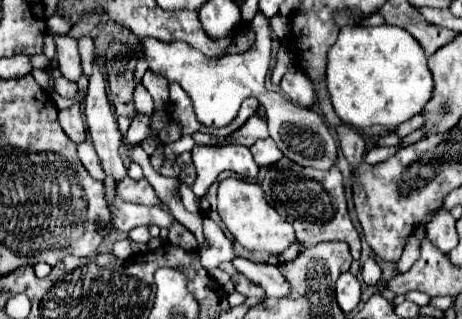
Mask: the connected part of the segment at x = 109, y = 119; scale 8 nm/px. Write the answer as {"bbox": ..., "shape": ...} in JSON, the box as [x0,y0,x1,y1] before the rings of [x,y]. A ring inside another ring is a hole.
{"bbox":[85,59,125,181],"shape":[[[95,59],[93,75],[89,79],[89,89],[85,97],[85,117],[87,127],[91,133],[91,141],[95,145],[95,151],[101,159],[101,167],[107,175],[111,175],[117,181],[125,177],[125,165],[119,159],[119,147],[121,147],[121,131],[117,125],[117,117],[111,111],[111,105],[105,95],[105,81],[101,73],[101,63]]]}

